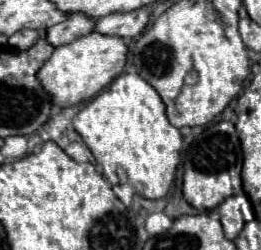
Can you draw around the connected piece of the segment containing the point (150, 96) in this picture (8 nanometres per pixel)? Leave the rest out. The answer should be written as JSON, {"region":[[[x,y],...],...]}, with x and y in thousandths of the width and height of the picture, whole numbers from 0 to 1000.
{"region":[[[525,292],[456,300],[287,460],[280,512],[395,668],[410,724],[441,692],[456,724],[494,732],[540,788],[617,796],[640,780],[693,652],[701,556],[686,516],[648,492],[609,372]]]}

